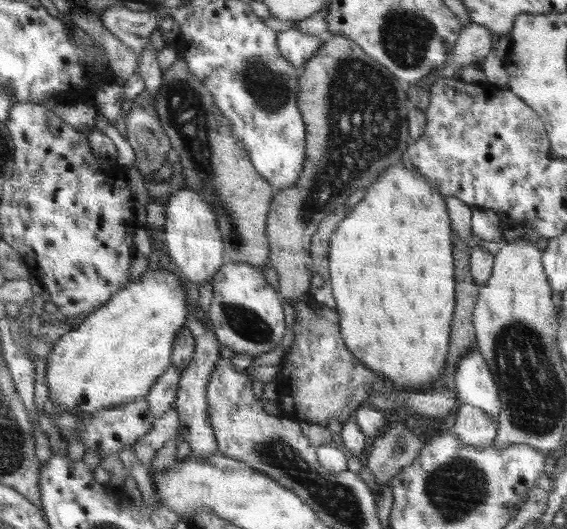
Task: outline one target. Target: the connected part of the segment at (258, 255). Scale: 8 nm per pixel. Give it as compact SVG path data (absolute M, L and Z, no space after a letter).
M177 59L162 73L162 87L158 89L155 107L159 122L169 138L173 151L179 153L179 163L183 172L182 189L202 193L203 197L210 201L212 209L217 214L218 227L222 230L228 260L263 269L271 253L270 243L267 243L267 211L270 211L273 191L270 183L267 183L254 168L249 153L238 144L233 129L215 103L214 96L190 71L187 63Z

